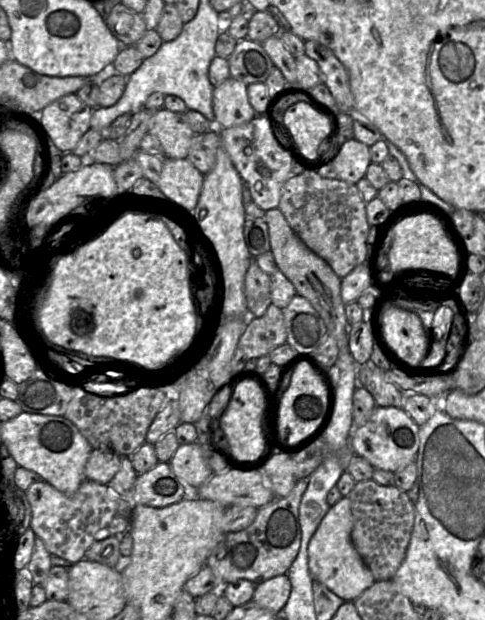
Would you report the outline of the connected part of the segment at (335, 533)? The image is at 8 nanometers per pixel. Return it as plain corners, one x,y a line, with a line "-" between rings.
343,497
329,508
308,546
308,565
313,579
324,584
344,601
356,600
376,582
352,543
352,527
351,503
348,497

